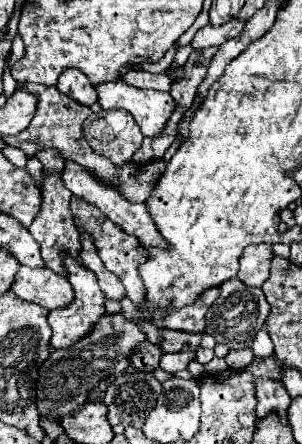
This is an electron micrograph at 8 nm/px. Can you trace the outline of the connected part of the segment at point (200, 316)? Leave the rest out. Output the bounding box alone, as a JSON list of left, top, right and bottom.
[154,290,218,332]

